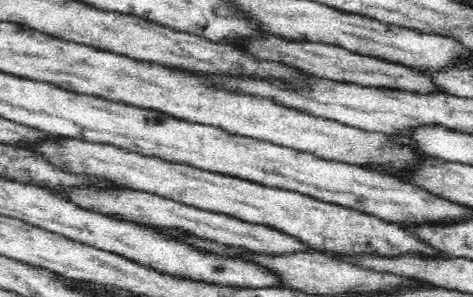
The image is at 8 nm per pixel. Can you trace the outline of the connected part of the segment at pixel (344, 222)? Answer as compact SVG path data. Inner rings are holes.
M68 139L65 141L46 141L46 144L32 145L26 147L33 149L34 152L42 154L46 160L50 160L54 165L62 166L62 169L72 170L72 172L87 173L90 176L109 178L136 191L141 190L150 194L155 194L167 199L178 201L179 203L205 209L212 212L224 213L227 216L246 221L251 224L266 225L287 236L299 241L300 244L307 245L311 249L325 252L330 256L338 257L383 257L384 259L398 259L398 257L438 257L448 260L452 255L442 250L434 248L430 242L420 236L408 232L404 226L381 220L379 217L356 211L355 209L343 208L340 205L328 204L324 201L314 200L312 197L304 196L286 189L270 188L259 185L253 181L243 180L232 176L224 176L186 164L172 163L155 157L130 153L120 149L115 145L92 143L80 139Z

